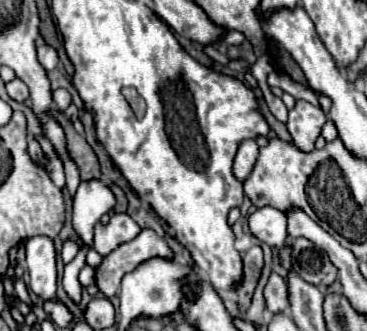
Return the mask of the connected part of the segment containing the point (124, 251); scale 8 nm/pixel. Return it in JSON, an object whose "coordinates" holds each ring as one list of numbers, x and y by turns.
{"coordinates":[[142,229,138,237,132,241,126,241,126,245,118,245,114,253,106,255,100,267,96,267,96,285,104,293,104,297,112,299,118,295,120,281,128,271,134,271,140,263,162,257,172,259,172,249,166,245,164,239,160,239,152,229]]}

